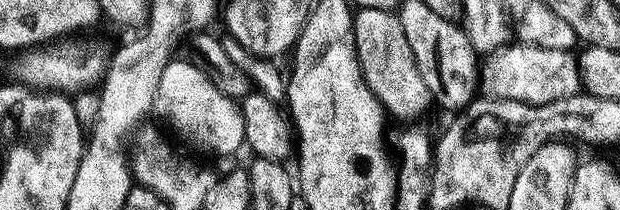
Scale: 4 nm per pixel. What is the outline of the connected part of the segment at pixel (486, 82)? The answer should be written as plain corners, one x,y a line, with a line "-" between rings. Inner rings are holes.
510,42
484,57
479,68
479,92
493,102
550,104
559,98
575,96
582,91
578,59
572,51
543,50
520,42
-
509,100
509,101
501,101

